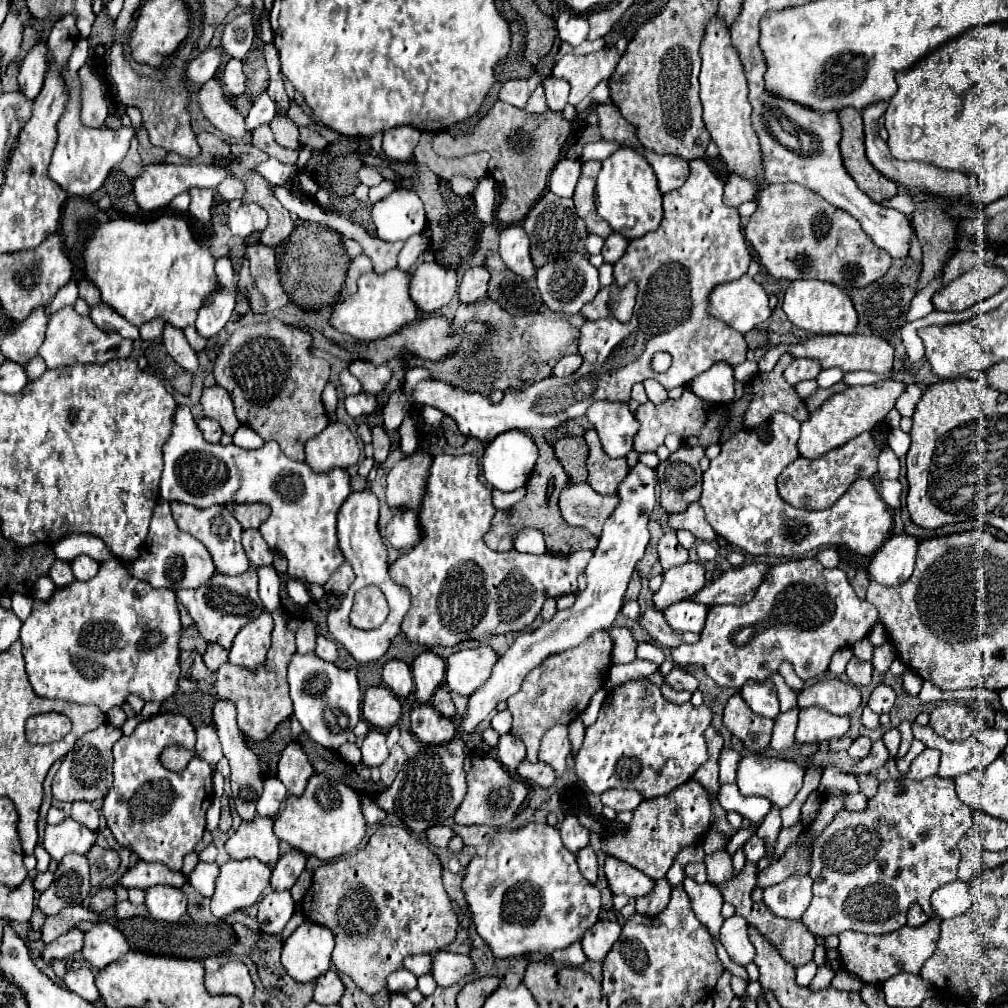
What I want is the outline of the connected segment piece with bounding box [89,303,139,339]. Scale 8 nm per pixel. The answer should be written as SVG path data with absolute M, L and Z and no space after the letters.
M105 303L91 307L89 317L103 331L115 331L115 333L119 333L121 337L127 337L127 339L139 337L139 329L135 325L131 325L129 321L125 321L115 309L109 309L109 305L105 305Z

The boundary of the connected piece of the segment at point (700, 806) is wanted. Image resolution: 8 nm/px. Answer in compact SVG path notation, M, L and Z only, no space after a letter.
M687 781L685 785L677 787L673 793L665 797L657 797L655 801L645 799L633 813L631 823L627 825L625 835L611 835L609 841L603 843L603 851L607 855L619 857L633 867L641 869L653 879L663 879L683 847L693 845L709 831L709 797L707 791L695 781Z

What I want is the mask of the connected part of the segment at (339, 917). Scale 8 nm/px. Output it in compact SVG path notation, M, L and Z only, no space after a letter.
M383 825L357 853L321 865L313 873L313 883L301 899L301 907L307 921L325 925L333 931L333 965L341 973L347 973L359 989L373 995L385 989L389 973L403 969L405 957L421 953L431 955L437 949L445 949L455 939L459 923L451 899L445 895L441 859L407 829Z

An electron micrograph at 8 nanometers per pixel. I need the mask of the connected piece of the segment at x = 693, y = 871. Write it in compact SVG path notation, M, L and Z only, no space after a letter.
M693 863L693 865L687 865L685 867L685 873L687 877L691 877L695 883L705 883L705 863Z

